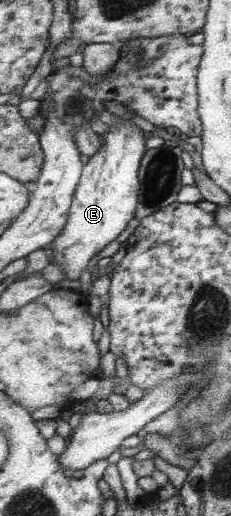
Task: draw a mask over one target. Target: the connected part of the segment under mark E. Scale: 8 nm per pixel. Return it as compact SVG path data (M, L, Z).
M118 117L121 123L108 127L104 135L104 145L91 157L82 172L82 180L78 184L75 200L70 212L70 220L66 228L53 242L52 258L64 266L66 278L77 280L87 270L87 264L105 250L111 242L115 242L136 218L142 188L140 170L145 153L143 130L135 127L125 117Z

